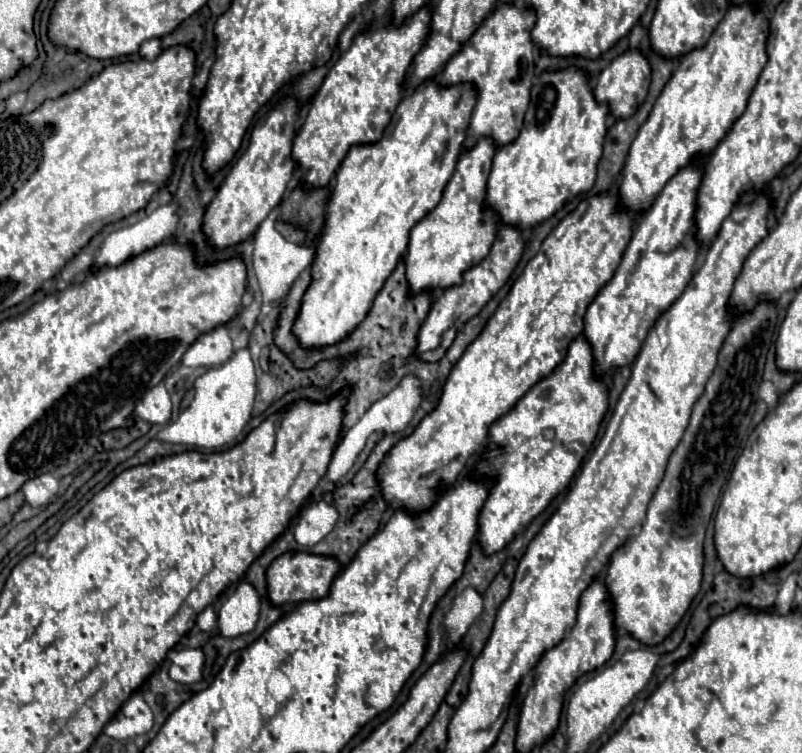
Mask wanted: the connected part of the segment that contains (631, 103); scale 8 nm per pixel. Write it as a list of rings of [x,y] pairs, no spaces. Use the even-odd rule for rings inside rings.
[[[626,50],[624,54],[620,54],[618,58],[614,58],[598,76],[596,86],[594,86],[594,96],[598,102],[608,102],[610,104],[610,112],[616,118],[630,118],[636,108],[644,102],[646,94],[648,94],[648,86],[650,86],[650,76],[652,76],[652,68],[648,58],[642,54],[642,50]]]

